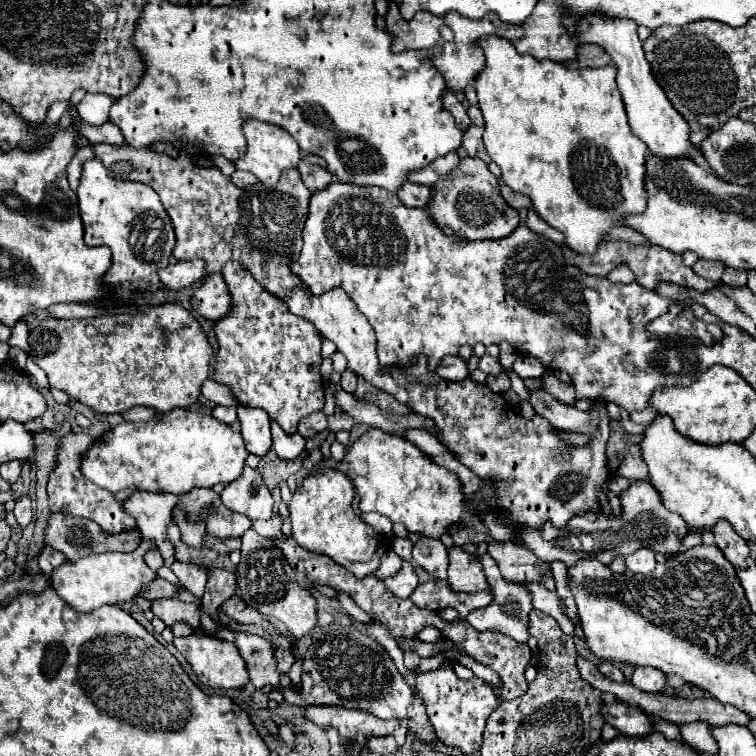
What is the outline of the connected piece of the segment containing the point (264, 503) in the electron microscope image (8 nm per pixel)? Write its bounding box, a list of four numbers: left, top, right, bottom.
[220,466,272,520]

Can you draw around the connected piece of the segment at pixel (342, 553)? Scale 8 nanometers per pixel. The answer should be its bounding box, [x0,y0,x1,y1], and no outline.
[290,470,386,578]

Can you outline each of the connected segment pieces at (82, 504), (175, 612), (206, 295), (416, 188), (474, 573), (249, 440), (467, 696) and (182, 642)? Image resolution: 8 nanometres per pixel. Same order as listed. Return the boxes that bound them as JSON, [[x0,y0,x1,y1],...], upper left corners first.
[[46,432,136,532],[152,598,200,630],[192,274,230,320],[396,182,432,208],[448,546,488,592],[238,406,272,456],[416,662,498,754],[174,632,250,690]]

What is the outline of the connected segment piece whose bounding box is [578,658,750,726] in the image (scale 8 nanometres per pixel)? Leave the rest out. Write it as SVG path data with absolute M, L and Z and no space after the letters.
M578 658L578 670L582 674L582 678L592 684L594 688L602 690L602 692L610 692L614 694L620 702L626 702L630 706L638 706L640 710L648 712L648 714L654 714L658 718L664 718L668 722L674 722L674 724L686 724L686 722L708 722L710 726L726 726L726 724L740 724L740 726L746 726L750 722L748 714L744 714L742 710L736 710L736 706L724 706L720 702L716 702L716 698L694 698L694 700L684 700L680 696L668 696L664 692L660 694L648 694L648 692L642 692L638 690L636 686L632 684L620 684L620 682L612 682L608 680L606 676L600 674L600 670L584 660L584 658Z

